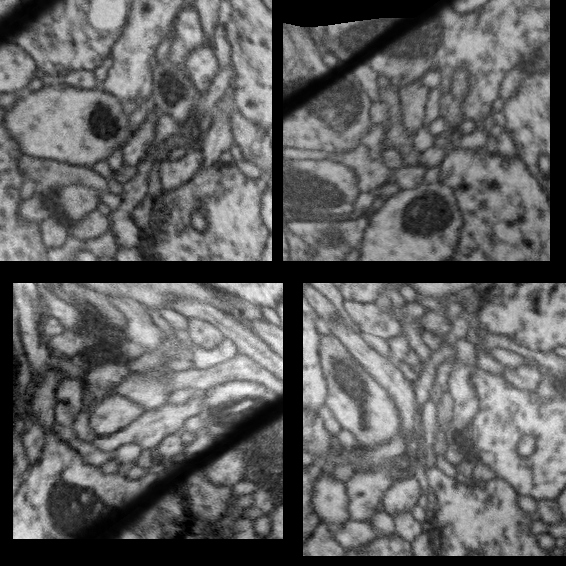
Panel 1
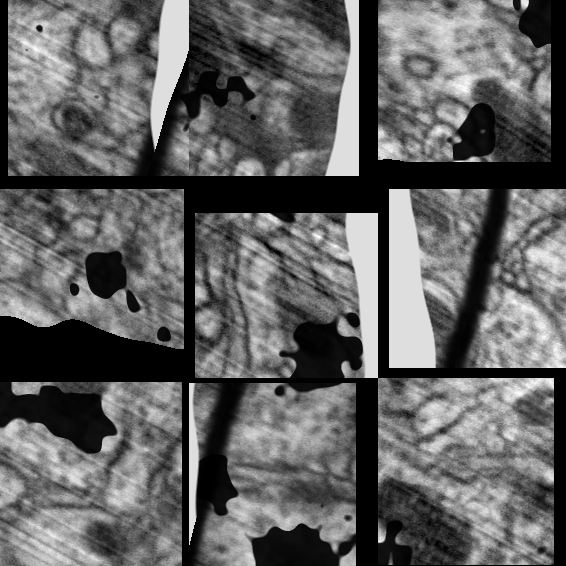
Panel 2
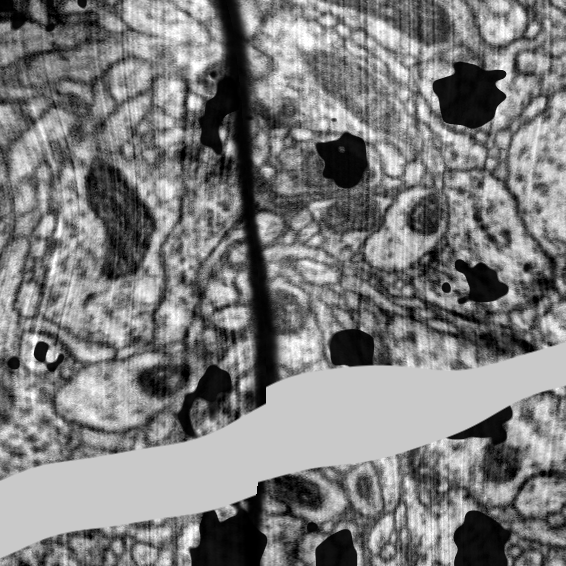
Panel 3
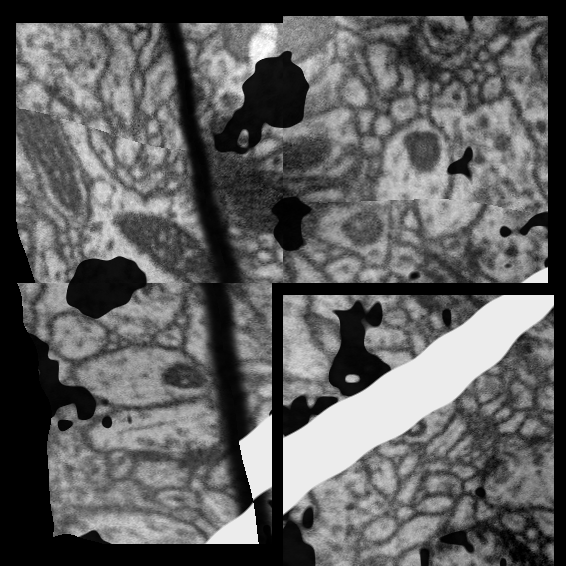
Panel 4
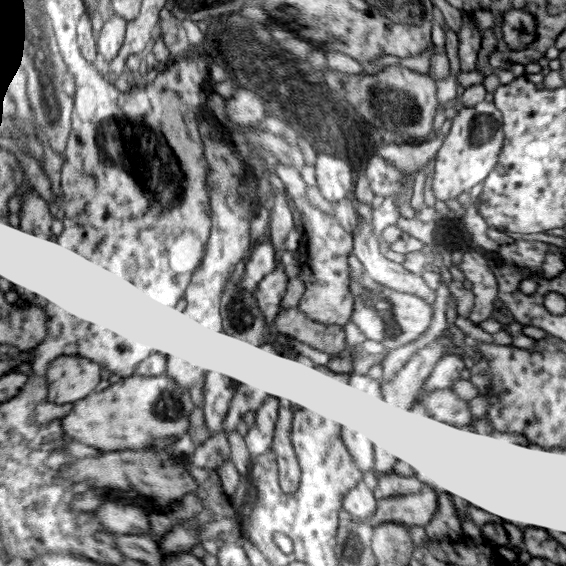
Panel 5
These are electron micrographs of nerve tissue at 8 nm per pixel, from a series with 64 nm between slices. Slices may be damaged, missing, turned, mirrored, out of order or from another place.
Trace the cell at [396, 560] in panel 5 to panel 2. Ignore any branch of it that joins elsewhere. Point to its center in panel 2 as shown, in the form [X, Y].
[127, 109]

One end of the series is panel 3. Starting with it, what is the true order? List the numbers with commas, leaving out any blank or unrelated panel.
3, 2, 1, 5, 4

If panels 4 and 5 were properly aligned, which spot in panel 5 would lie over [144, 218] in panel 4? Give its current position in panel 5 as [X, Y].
[126, 125]

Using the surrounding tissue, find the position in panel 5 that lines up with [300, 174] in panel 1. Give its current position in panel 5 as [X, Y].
[384, 83]

